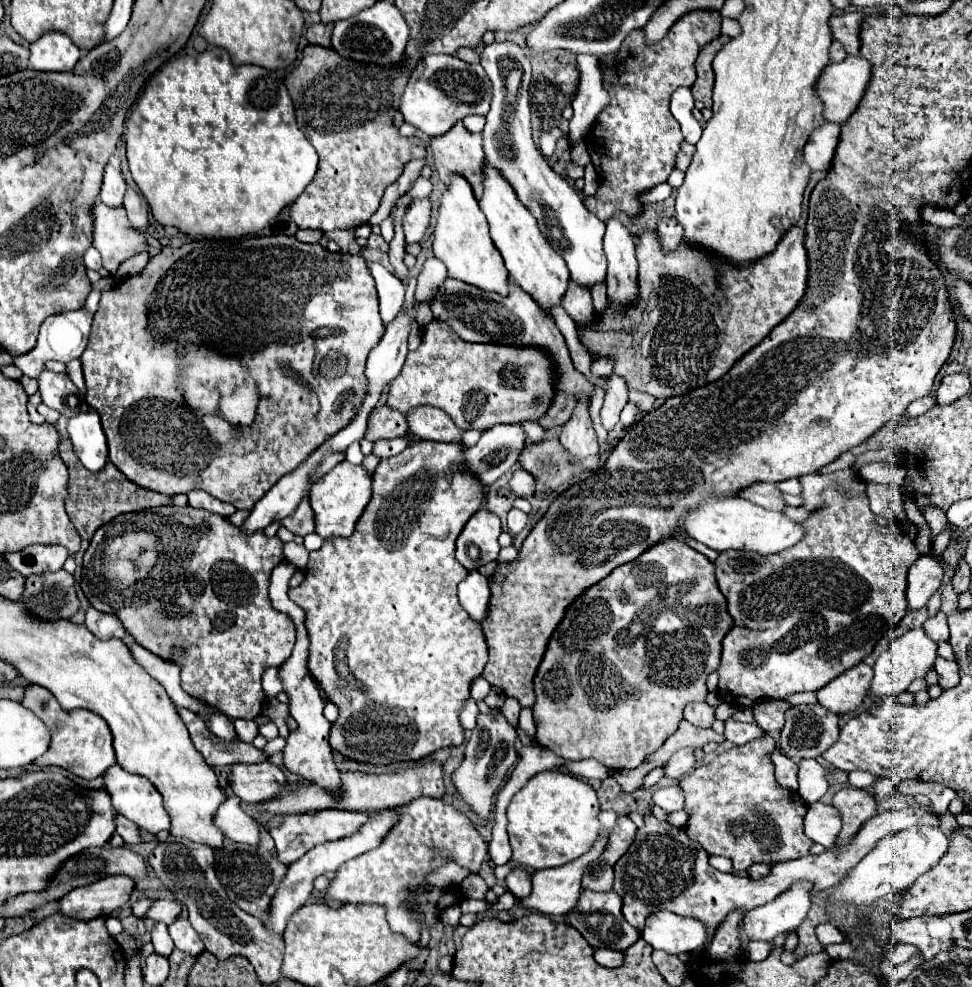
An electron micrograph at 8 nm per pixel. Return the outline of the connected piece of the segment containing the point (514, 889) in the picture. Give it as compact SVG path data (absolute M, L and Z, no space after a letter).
M513 871L507 875L505 879L507 889L517 897L517 899L525 899L531 893L531 875L527 871Z

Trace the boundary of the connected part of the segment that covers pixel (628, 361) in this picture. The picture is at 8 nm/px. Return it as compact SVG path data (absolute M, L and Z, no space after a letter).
M795 225L783 235L773 253L755 261L747 269L737 269L715 255L687 245L679 245L673 253L665 255L657 233L643 231L637 245L639 303L629 309L617 309L609 303L605 315L599 317L597 323L579 327L579 339L593 359L613 357L613 373L625 377L629 389L649 393L655 399L685 395L701 385L713 383L723 377L739 357L753 349L753 345L761 343L801 301L807 287L807 251L803 239L805 231Z

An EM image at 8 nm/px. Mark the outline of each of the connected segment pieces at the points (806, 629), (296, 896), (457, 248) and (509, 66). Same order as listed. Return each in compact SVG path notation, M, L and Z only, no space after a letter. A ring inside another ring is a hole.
M827 489L823 493L823 497L825 497L825 505L821 509L813 511L807 521L803 521L805 539L801 543L797 543L795 547L785 549L785 551L775 553L775 555L769 555L769 557L761 557L761 555L749 553L749 551L725 551L725 553L719 553L719 557L715 561L719 589L727 597L729 613L735 619L733 629L723 639L723 657L721 657L721 665L717 669L717 675L719 675L719 695L729 705L751 707L759 699L785 699L789 695L803 693L803 691L819 691L829 681L833 681L835 677L839 677L847 669L851 669L853 665L859 665L861 661L865 661L865 657L873 651L875 643L891 627L895 627L905 617L905 613L907 613L907 599L905 599L907 569L919 557L919 551L915 549L913 541L907 535L903 535L903 531L899 527L895 527L891 521L875 517L871 513L871 509L869 509L867 495L859 495L855 499L849 499L849 497L843 497L835 489Z
M387 809L387 811L373 811L371 813L371 819L365 821L365 825L361 825L361 829L349 837L343 837L341 841L327 841L325 845L317 845L317 849L311 849L309 853L305 853L305 857L301 857L299 861L295 861L293 865L289 865L287 869L287 875L281 883L281 887L277 889L275 897L273 897L273 903L271 903L271 911L269 911L269 917L267 917L267 923L265 927L269 931L275 931L275 933L283 933L285 931L285 925L289 921L289 917L299 909L303 907L311 895L313 895L313 881L327 873L327 871L337 871L339 865L343 865L345 861L353 859L353 857L359 857L361 853L369 851L369 849L375 849L377 845L381 845L385 833L389 833L389 829L397 823L397 809Z
M461 175L451 177L451 185L441 199L433 237L433 253L439 261L445 263L447 275L451 279L459 279L483 291L495 291L501 295L509 293L509 273L501 261L501 253L497 253L497 247L489 237L487 219L479 209L471 185Z
M495 41L483 49L481 65L493 83L493 103L491 111L485 115L487 123L483 129L485 157L493 165L493 169L501 169L501 175L505 177L505 181L509 181L519 201L537 219L543 237L565 259L571 273L571 281L591 291L593 285L605 281L607 273L607 257L603 253L605 223L585 209L583 199L579 197L575 187L571 187L561 175L557 175L549 167L547 159L541 155L541 151L531 139L531 107L527 93L531 83L531 65L525 55L525 49L509 41ZM513 69L521 71L521 85L517 95L509 95L507 91L507 75Z

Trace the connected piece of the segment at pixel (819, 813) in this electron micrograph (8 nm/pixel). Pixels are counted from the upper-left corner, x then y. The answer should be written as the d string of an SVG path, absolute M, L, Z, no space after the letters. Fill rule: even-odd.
M819 801L809 805L809 811L805 815L805 835L809 835L811 841L831 849L839 837L839 831L841 815L833 805L825 805Z

